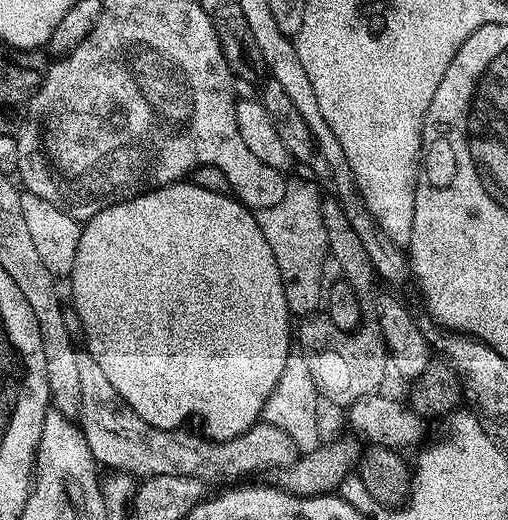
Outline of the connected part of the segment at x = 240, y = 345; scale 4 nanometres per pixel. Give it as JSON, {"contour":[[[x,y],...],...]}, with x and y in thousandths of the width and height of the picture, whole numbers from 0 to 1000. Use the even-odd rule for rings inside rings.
{"contour":[[[346,350],[327,354],[323,362],[301,362],[295,369],[281,369],[274,377],[262,379],[246,388],[230,388],[222,396],[215,396],[207,404],[199,404],[189,415],[179,417],[161,433],[163,448],[152,465],[152,496],[144,504],[144,519],[136,533],[140,544],[140,577],[138,583],[148,592],[154,610],[159,615],[159,627],[165,629],[167,677],[183,688],[183,696],[191,696],[191,704],[199,704],[207,727],[215,727],[215,737],[222,740],[222,750],[230,750],[230,758],[242,767],[242,775],[250,783],[260,785],[272,800],[285,812],[293,812],[293,819],[315,823],[327,831],[341,831],[362,821],[374,800],[386,800],[400,813],[396,825],[398,837],[409,846],[457,846],[474,835],[482,835],[482,827],[490,827],[500,815],[512,813],[518,798],[518,783],[530,765],[530,758],[537,758],[537,750],[545,742],[545,735],[553,727],[553,712],[561,712],[565,690],[577,681],[577,610],[573,598],[565,592],[561,581],[561,550],[553,542],[553,519],[545,519],[545,496],[537,496],[537,481],[530,481],[530,465],[522,465],[522,450],[514,450],[514,435],[510,433],[508,413],[500,406],[480,398],[472,387],[449,371],[421,371],[417,365],[400,365],[396,360],[374,350]]]}

